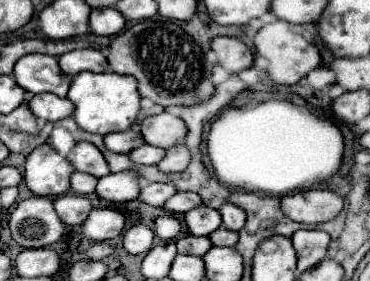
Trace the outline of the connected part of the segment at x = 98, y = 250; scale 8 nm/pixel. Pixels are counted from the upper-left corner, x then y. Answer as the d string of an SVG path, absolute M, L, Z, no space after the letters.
M95 243L95 245L89 247L89 251L87 251L89 259L105 259L105 257L111 255L111 253L113 253L113 247L107 245L107 243Z

